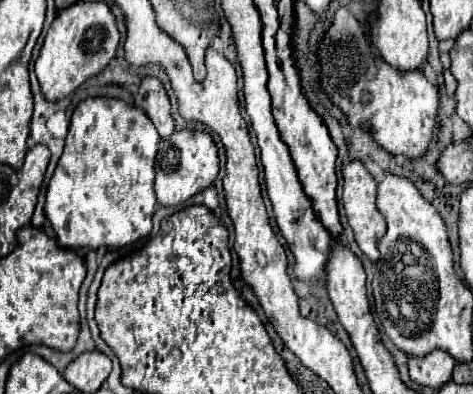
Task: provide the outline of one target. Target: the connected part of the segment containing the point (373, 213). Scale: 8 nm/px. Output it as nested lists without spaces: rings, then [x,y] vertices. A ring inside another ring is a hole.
[[[348,160],[344,164],[344,208],[346,208],[346,216],[348,222],[354,230],[354,238],[356,244],[360,246],[360,250],[370,258],[370,260],[378,260],[378,240],[384,236],[386,232],[386,220],[384,216],[378,212],[376,206],[376,182],[370,176],[370,172],[366,170],[366,166],[360,160]]]

